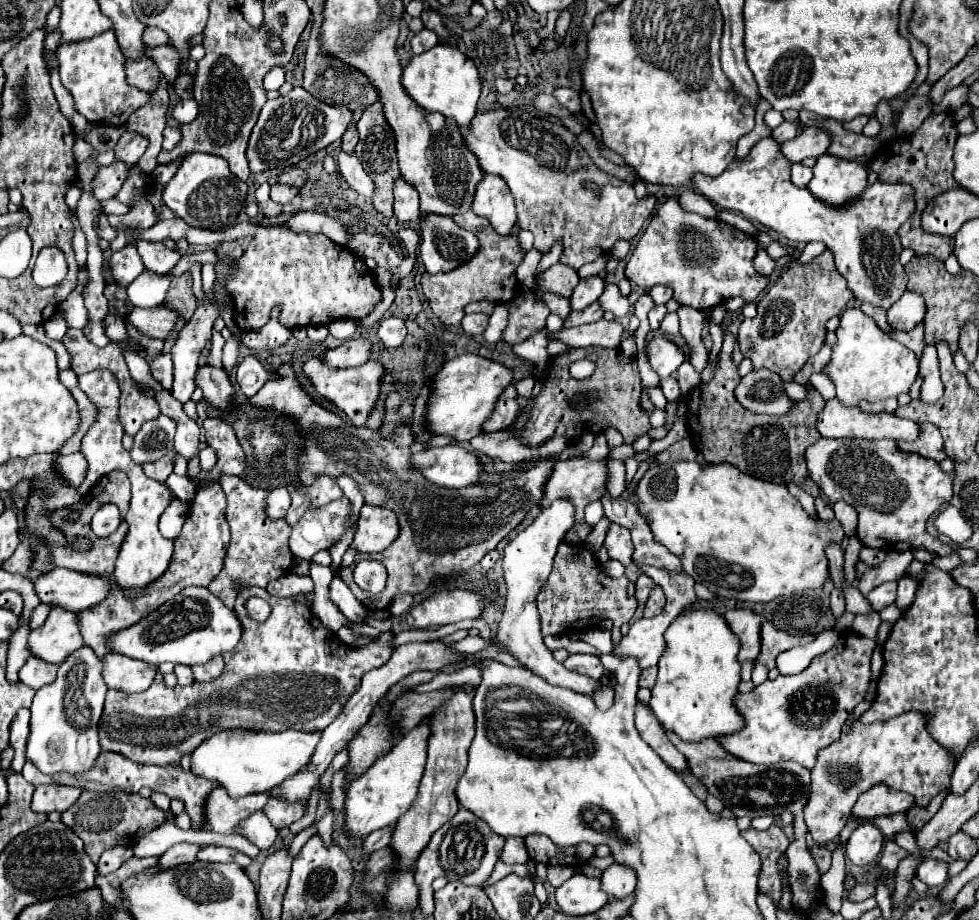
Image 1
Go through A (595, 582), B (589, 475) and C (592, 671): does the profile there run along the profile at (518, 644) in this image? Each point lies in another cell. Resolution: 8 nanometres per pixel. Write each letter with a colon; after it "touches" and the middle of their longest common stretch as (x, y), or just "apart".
A: touches (537, 610)
B: touches (566, 498)
C: touches (579, 672)

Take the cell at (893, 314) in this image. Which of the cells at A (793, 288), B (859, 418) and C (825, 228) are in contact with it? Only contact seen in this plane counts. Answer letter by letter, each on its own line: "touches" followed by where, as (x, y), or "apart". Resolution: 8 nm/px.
A: apart
B: apart
C: touches (896, 301)

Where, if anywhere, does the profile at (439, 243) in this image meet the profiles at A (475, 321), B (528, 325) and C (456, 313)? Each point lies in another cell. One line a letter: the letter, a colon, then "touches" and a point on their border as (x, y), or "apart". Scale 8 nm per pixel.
A: apart
B: apart
C: touches (470, 259)

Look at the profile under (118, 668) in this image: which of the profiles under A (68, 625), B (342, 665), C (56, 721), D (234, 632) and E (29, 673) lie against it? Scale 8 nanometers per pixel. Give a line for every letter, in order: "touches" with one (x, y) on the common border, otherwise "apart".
A: apart
B: touches (134, 692)
C: touches (102, 675)
D: touches (136, 658)
E: apart

